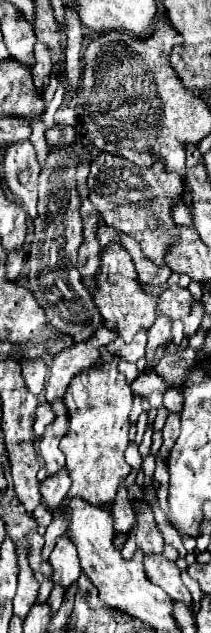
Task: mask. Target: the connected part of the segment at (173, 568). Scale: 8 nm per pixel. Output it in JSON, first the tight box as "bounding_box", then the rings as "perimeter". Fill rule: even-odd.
{"bounding_box":[143,555,191,603],"perimeter":[[[155,555],[155,557],[145,557],[143,565],[145,565],[145,573],[147,573],[147,577],[149,577],[151,583],[159,585],[175,601],[191,603],[191,593],[181,583],[179,567],[173,561],[165,559],[163,555]]]}

